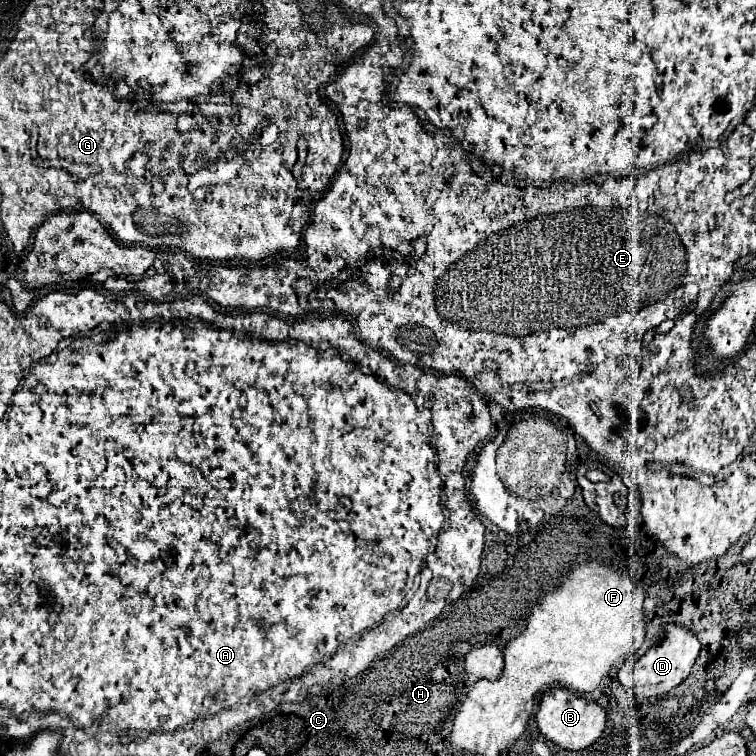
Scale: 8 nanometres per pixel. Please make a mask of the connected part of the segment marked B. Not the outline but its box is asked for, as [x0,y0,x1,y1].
[537,688,605,750]

